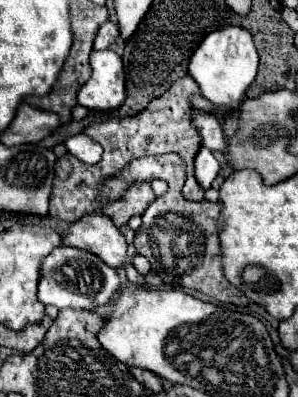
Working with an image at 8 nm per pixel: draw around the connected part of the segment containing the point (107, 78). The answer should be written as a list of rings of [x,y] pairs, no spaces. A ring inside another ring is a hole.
[[[106,49],[90,53],[92,77],[78,91],[78,103],[90,111],[110,111],[124,103],[124,67],[122,59]]]

